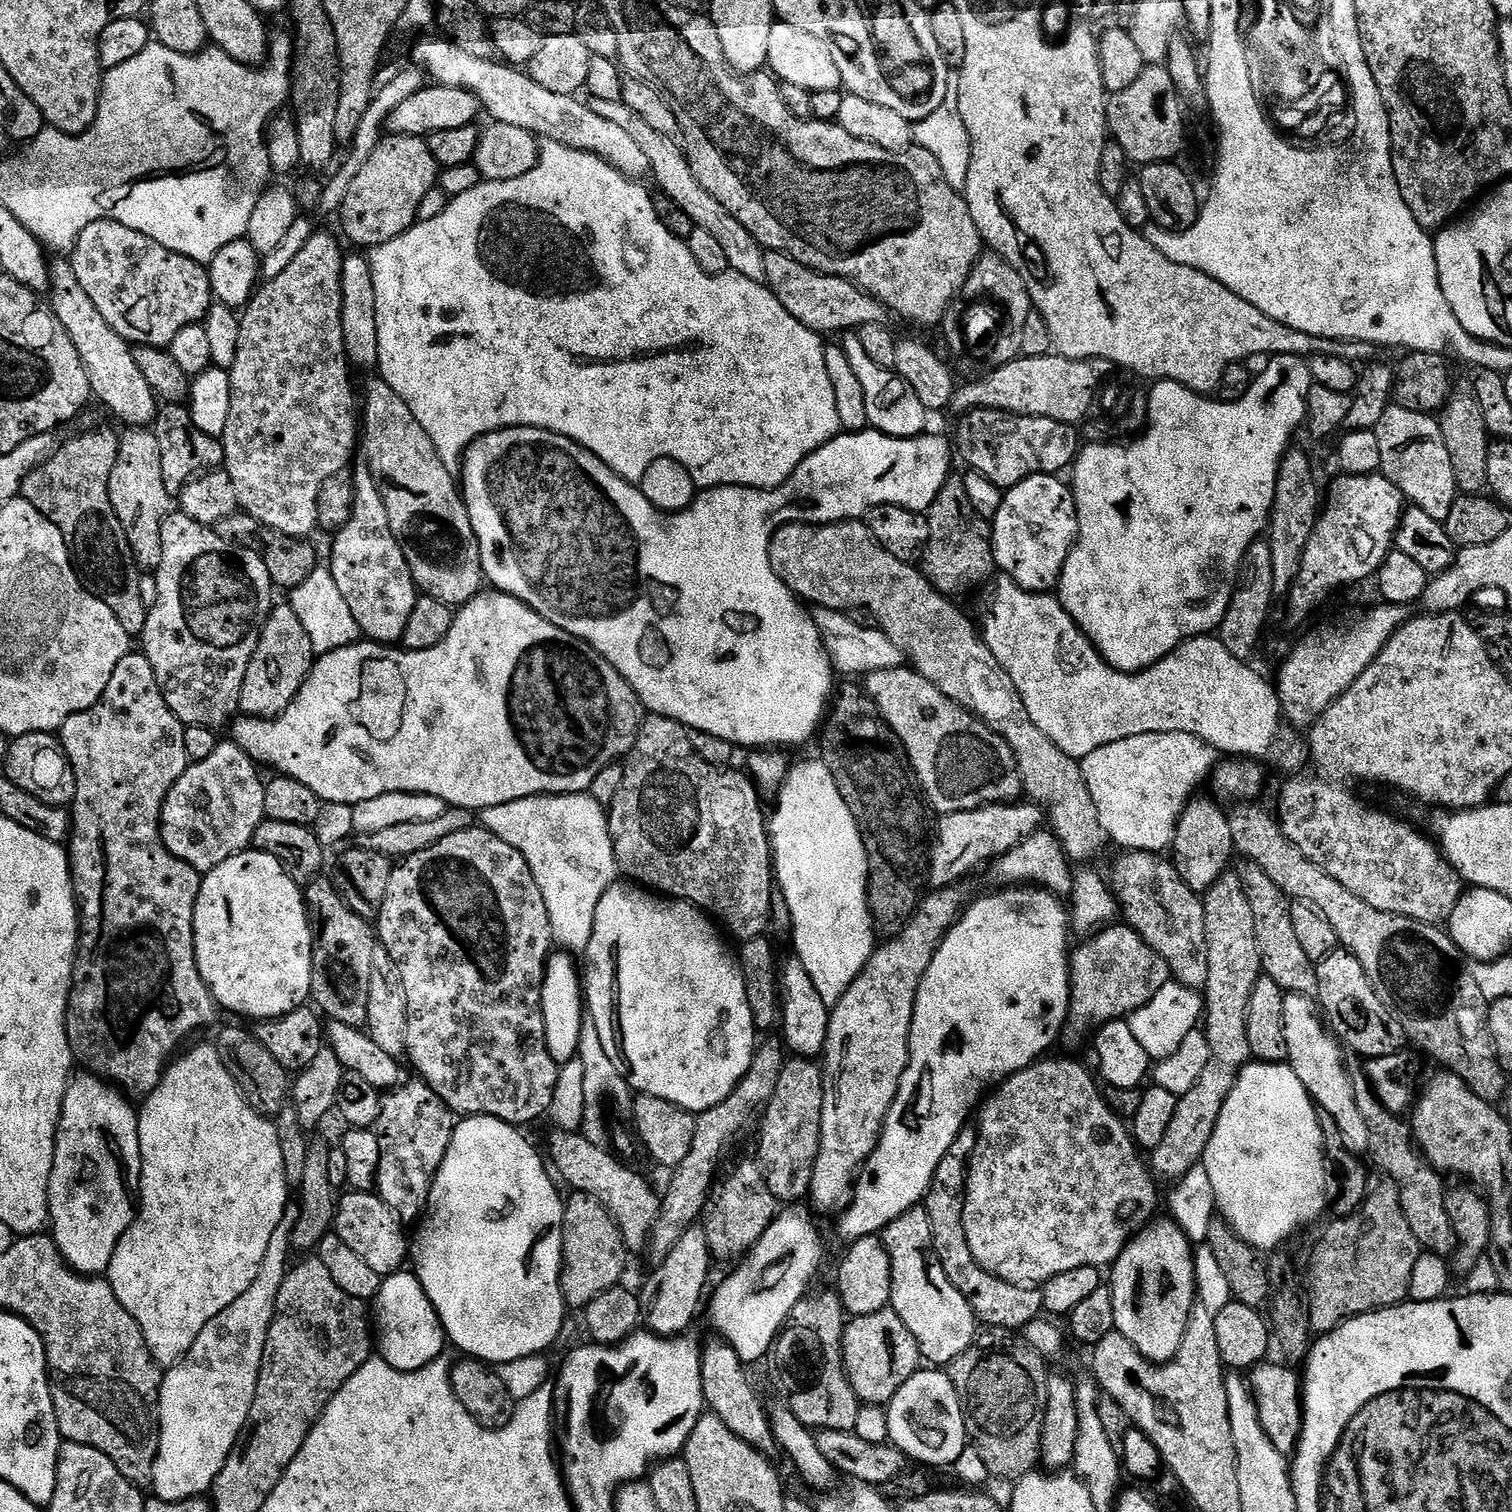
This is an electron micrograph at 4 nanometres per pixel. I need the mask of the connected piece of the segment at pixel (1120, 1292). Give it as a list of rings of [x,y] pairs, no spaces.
[[[1157,1219],[1142,1232],[1137,1232],[1111,1265],[1112,1281],[1110,1287],[1114,1298],[1115,1331],[1126,1337],[1153,1364],[1163,1365],[1175,1359],[1183,1344],[1187,1324],[1191,1318],[1193,1305],[1197,1303],[1196,1274],[1194,1272],[1194,1245],[1175,1220]]]

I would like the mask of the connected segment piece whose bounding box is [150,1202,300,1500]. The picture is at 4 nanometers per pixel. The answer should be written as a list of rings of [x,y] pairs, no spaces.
[[[290,1202],[284,1207],[282,1222],[278,1222],[278,1230],[274,1230],[274,1238],[270,1238],[270,1247],[266,1249],[266,1258],[260,1267],[258,1278],[238,1298],[218,1314],[202,1329],[202,1334],[194,1342],[179,1364],[171,1365],[163,1373],[160,1381],[160,1445],[158,1458],[154,1462],[151,1491],[162,1500],[191,1500],[200,1498],[211,1489],[218,1478],[222,1466],[226,1466],[226,1458],[230,1458],[230,1450],[234,1450],[236,1441],[240,1439],[250,1406],[254,1406],[254,1390],[258,1390],[258,1378],[262,1358],[268,1341],[268,1328],[276,1317],[278,1292],[282,1290],[282,1282],[288,1276],[290,1259],[288,1252],[293,1251],[292,1231],[298,1222],[299,1203]]]

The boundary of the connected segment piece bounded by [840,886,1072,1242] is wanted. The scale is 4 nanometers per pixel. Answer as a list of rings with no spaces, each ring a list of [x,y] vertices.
[[[1008,886],[1003,890],[992,891],[996,892],[982,897],[981,900],[974,901],[973,904],[971,901],[963,909],[955,926],[947,932],[943,942],[937,946],[934,958],[918,986],[916,1005],[912,1015],[912,1029],[910,1030],[908,1065],[900,1079],[900,1089],[896,1095],[896,1101],[892,1104],[888,1117],[884,1119],[884,1131],[880,1134],[880,1141],[876,1144],[875,1150],[869,1154],[864,1162],[864,1167],[860,1169],[856,1177],[850,1203],[843,1209],[845,1212],[844,1217],[840,1220],[840,1232],[848,1242],[856,1241],[864,1236],[875,1236],[883,1233],[890,1222],[894,1222],[902,1214],[906,1214],[910,1209],[917,1207],[928,1195],[928,1187],[934,1178],[934,1170],[938,1170],[938,1162],[942,1162],[942,1154],[946,1154],[946,1150],[950,1150],[950,1146],[954,1146],[954,1138],[958,1138],[958,1134],[969,1123],[968,1115],[972,1111],[972,1115],[977,1111],[978,1105],[985,1099],[989,1089],[1003,1084],[1009,1076],[1037,1063],[1047,1053],[1044,1051],[1056,1039],[1058,1041],[1061,1039],[1064,1025],[1068,1022],[1068,1003],[1072,993],[1072,982],[1070,979],[1070,947],[1068,948],[1070,912],[1065,901],[1055,892],[1035,886]]]

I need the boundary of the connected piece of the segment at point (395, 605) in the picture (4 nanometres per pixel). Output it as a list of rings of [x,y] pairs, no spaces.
[[[367,463],[358,464],[352,472],[352,481],[356,487],[354,510],[350,522],[346,522],[346,526],[342,526],[340,531],[335,533],[330,571],[334,582],[338,582],[338,594],[346,598],[346,606],[350,606],[354,622],[358,622],[361,637],[367,638],[373,644],[396,646],[403,641],[406,626],[410,623],[410,614],[414,614],[418,589],[412,577],[412,568],[406,562],[406,554],[402,554],[402,546],[390,530],[390,518],[386,514],[386,506],[382,502],[382,494],[374,482],[372,472]]]

